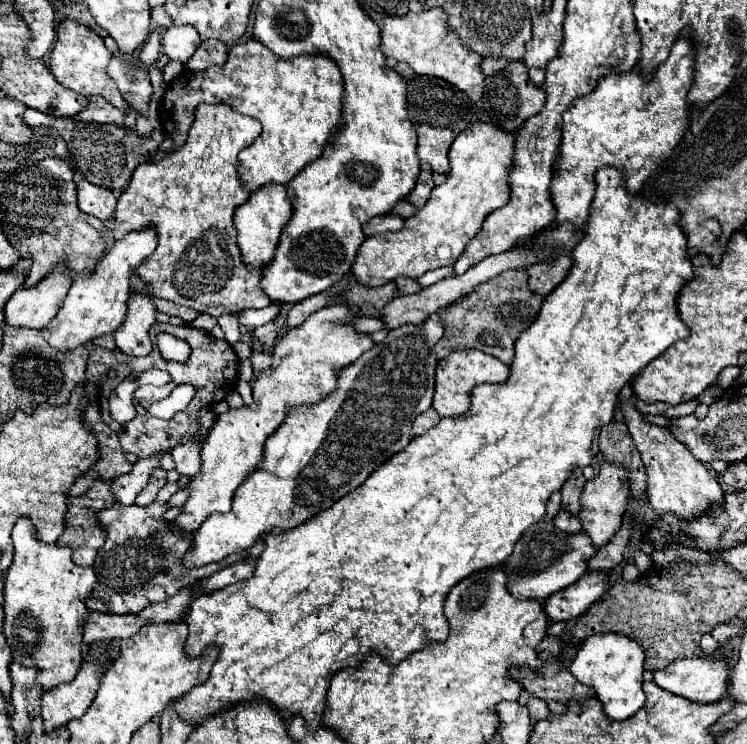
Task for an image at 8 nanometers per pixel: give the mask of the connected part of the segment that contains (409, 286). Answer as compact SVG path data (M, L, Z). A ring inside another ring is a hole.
M396 278L394 282L396 282L400 294L414 294L414 292L420 292L418 282L412 280L412 278Z

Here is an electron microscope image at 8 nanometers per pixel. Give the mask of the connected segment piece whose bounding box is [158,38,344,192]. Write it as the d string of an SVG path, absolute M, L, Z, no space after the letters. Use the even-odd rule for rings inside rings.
M246 40L230 48L228 62L222 68L208 68L202 72L182 72L174 82L168 84L168 90L160 104L160 124L168 138L172 138L174 148L180 148L186 142L188 128L194 120L194 110L198 104L228 104L238 114L256 118L262 124L262 134L254 140L252 146L244 148L238 154L238 178L248 192L256 192L266 184L286 186L306 164L314 162L324 144L332 134L338 132L342 120L342 94L344 82L334 60L326 56L298 56L292 60L282 60L264 48L258 40Z

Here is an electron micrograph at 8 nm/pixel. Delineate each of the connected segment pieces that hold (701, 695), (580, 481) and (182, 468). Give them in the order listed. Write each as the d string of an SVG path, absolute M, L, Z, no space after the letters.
M702 656L702 658L686 658L686 660L676 660L674 664L666 666L664 670L656 670L654 672L654 682L670 692L670 694L676 694L676 696L682 696L686 700L692 700L692 702L698 702L698 704L712 704L712 702L718 702L724 698L726 690L728 690L728 678L730 678L730 664L728 660L722 656L722 658L708 658L708 656Z
M574 468L572 476L566 480L566 484L562 486L562 510L570 512L570 514L578 514L578 500L582 494L586 478L582 476L582 468Z
M202 438L178 444L178 448L170 450L170 456L176 464L176 472L180 476L194 476L200 470L200 446Z

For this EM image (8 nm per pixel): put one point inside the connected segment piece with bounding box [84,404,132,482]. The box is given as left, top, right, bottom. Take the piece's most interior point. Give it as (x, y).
(111, 462)

